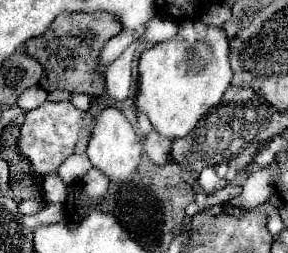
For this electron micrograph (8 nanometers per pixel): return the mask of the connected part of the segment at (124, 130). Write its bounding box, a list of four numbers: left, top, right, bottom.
[85,107,143,181]

